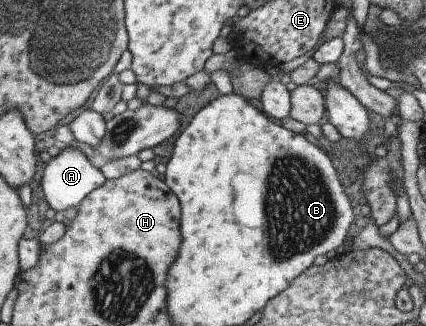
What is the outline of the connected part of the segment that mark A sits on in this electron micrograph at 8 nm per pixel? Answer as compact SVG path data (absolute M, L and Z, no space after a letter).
M60 146L55 156L51 156L43 166L40 186L43 199L53 211L62 211L75 207L88 193L97 189L104 181L104 175L100 169L95 168L78 148L73 146Z

